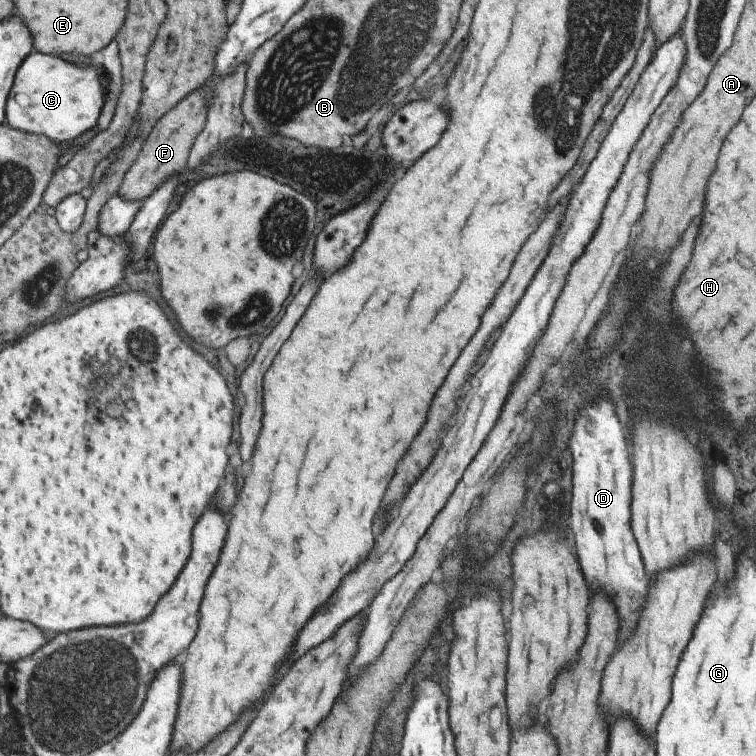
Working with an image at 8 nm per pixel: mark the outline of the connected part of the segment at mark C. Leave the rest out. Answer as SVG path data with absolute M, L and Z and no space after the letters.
M31 52L19 64L4 107L9 129L40 135L51 143L67 143L90 130L100 115L105 93L100 78L109 77L102 66L73 65L52 55Z

